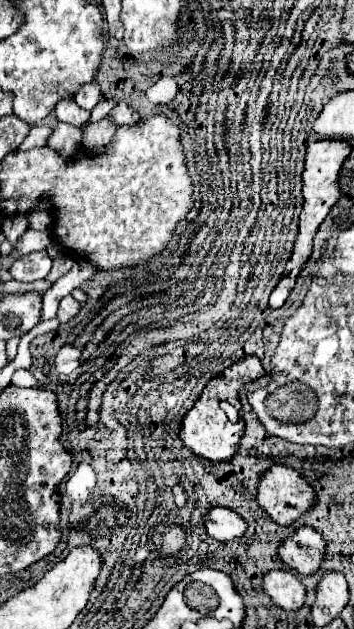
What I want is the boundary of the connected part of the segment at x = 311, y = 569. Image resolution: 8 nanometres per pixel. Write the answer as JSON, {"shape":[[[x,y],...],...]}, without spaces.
{"shape":[[[302,525],[278,545],[278,557],[296,573],[312,575],[324,559],[324,545],[326,541],[318,531]]]}

